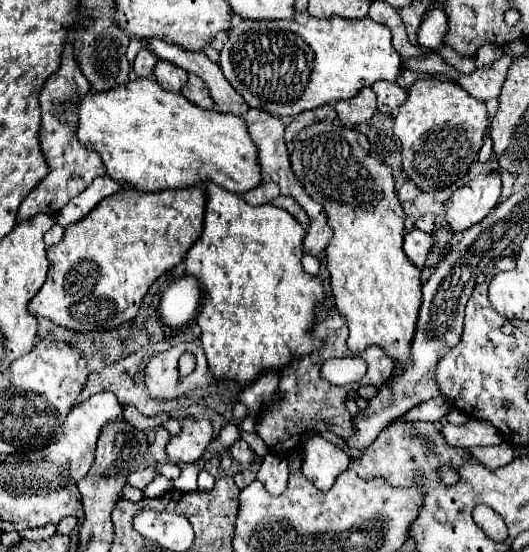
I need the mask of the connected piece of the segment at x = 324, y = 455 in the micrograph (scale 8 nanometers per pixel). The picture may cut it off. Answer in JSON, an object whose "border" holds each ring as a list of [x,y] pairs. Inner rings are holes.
{"border":[[[320,434],[310,436],[304,442],[302,474],[320,490],[330,490],[344,470],[348,470],[350,458],[336,444],[324,440]]]}

